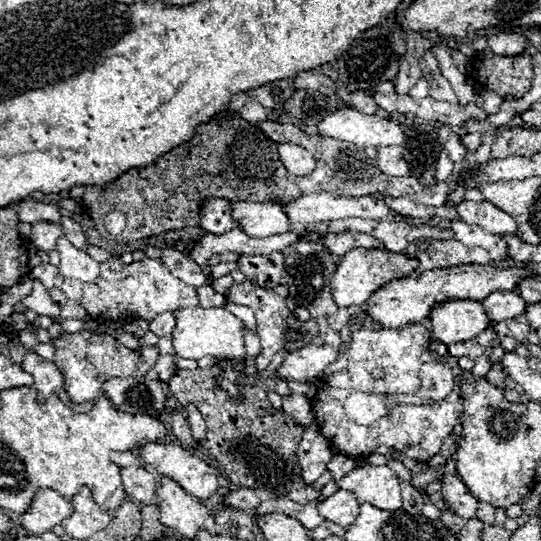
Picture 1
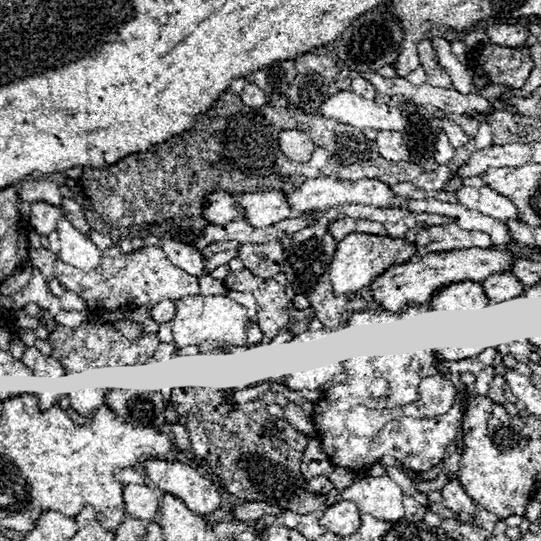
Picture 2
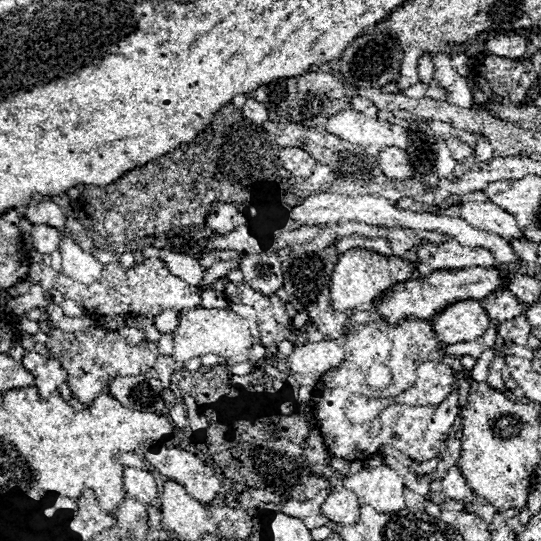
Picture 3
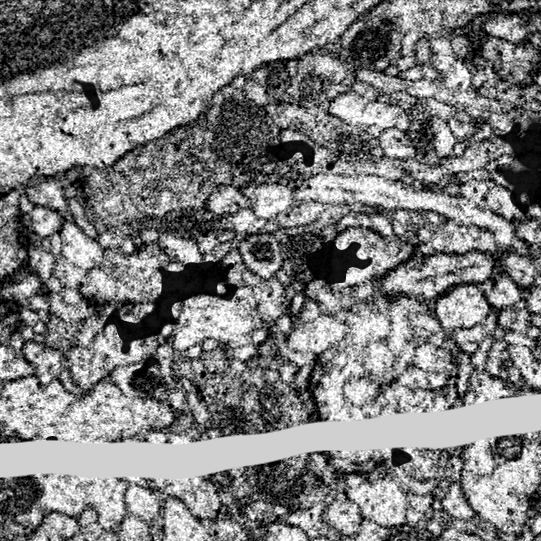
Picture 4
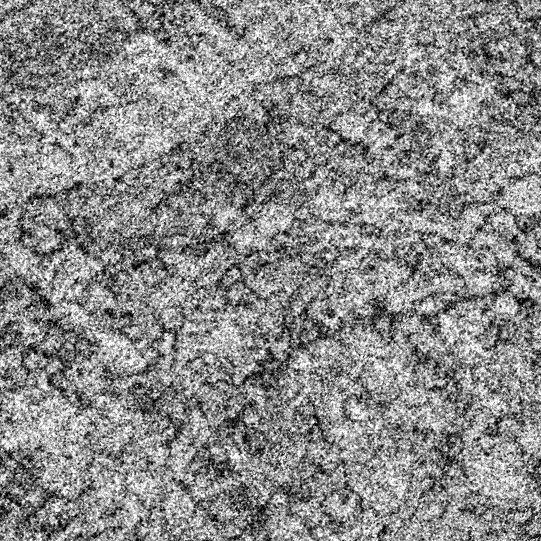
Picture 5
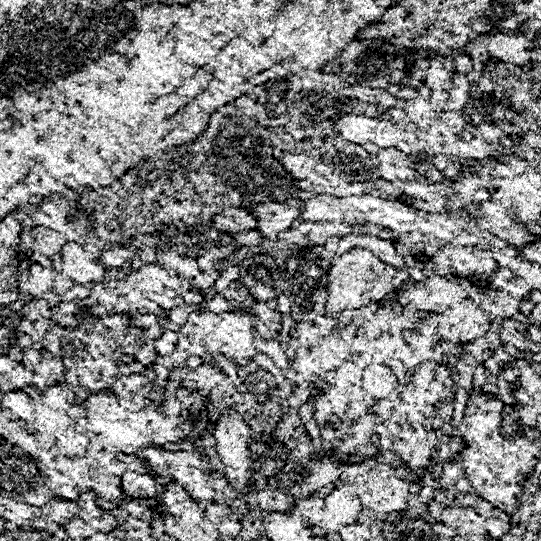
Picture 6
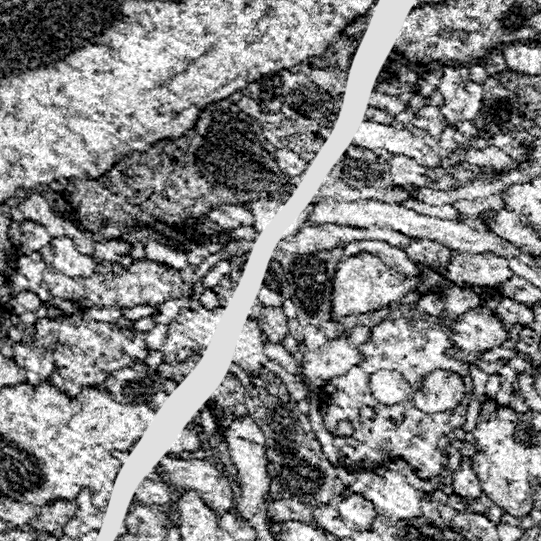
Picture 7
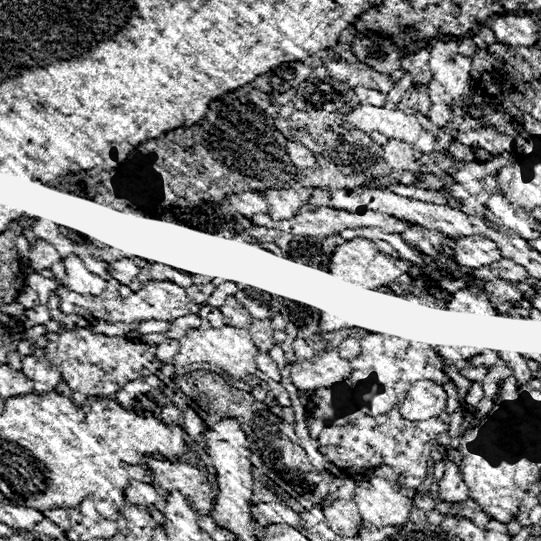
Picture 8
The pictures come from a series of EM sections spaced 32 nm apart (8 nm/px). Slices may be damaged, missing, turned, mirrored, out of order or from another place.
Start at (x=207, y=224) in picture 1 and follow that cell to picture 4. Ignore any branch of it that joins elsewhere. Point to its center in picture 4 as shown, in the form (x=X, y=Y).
(x=226, y=201)

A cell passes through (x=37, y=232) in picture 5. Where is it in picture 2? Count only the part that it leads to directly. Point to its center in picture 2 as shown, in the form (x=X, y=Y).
(x=43, y=218)

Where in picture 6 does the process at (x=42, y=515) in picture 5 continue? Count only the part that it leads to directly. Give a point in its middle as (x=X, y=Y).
(x=59, y=514)

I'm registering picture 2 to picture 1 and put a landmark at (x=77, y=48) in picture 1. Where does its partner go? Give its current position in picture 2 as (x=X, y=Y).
(x=76, y=35)

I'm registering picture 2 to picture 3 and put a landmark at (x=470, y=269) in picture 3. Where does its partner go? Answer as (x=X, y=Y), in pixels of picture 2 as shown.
(x=469, y=252)

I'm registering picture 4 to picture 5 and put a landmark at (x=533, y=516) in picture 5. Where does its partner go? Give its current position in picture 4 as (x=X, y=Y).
(x=534, y=539)

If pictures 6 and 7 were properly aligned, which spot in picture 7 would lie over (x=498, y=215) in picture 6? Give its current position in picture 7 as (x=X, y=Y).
(x=510, y=222)

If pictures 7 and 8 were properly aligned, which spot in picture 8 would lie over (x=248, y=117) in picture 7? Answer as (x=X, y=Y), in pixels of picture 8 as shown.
(x=258, y=109)

